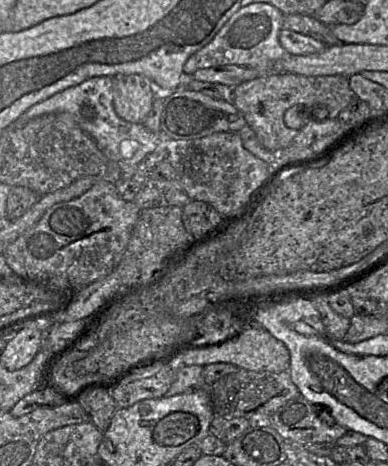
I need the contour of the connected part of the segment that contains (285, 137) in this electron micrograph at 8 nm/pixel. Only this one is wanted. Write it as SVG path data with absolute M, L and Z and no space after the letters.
M293 73L270 74L245 81L233 89L233 104L242 112L261 144L270 151L287 148L300 130L286 126L286 111L296 105L304 105L308 112L317 108L317 118L334 119L356 98L350 88L349 78L344 75L304 76Z

